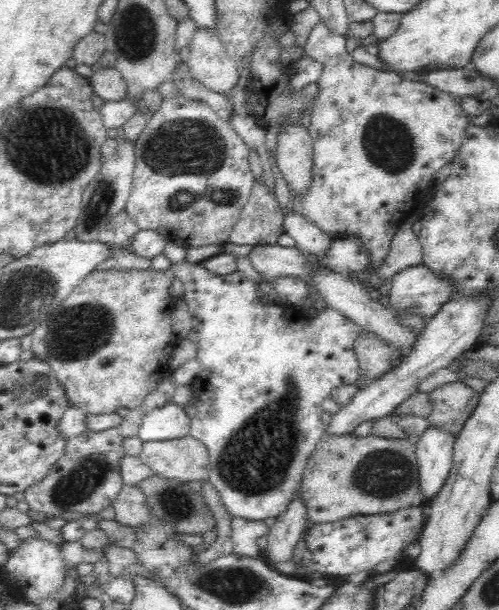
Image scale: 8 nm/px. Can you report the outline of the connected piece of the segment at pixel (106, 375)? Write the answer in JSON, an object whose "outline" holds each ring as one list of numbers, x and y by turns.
{"outline":[[110,268,94,270,61,302,31,334,33,356,50,365,66,399,90,414,114,414,118,408,135,409,159,379,169,375,167,363,179,340,173,331,171,312,175,299,170,296,171,270]]}

